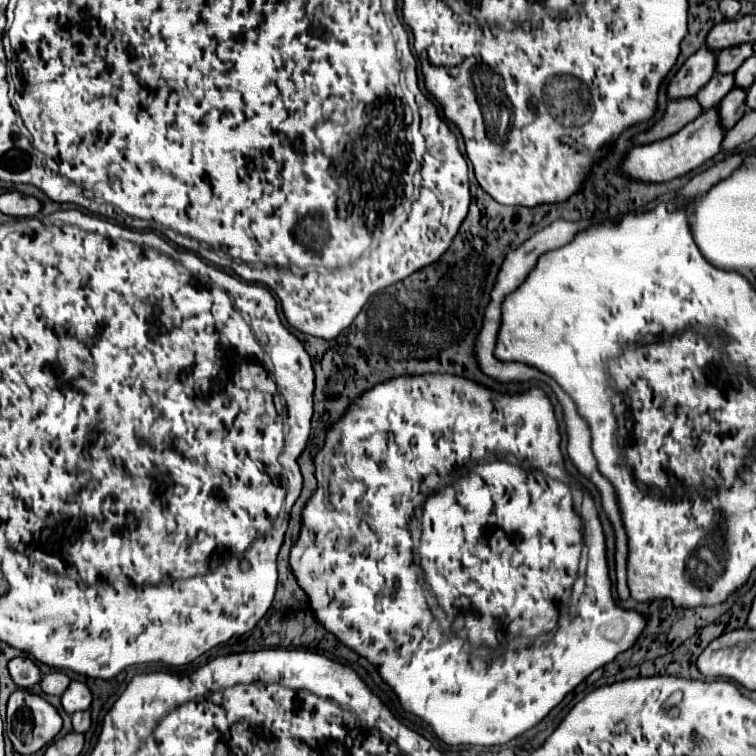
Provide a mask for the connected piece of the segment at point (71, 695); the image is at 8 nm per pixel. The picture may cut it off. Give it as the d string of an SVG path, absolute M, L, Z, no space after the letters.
M78 680L70 682L66 692L60 696L60 704L62 704L66 714L88 710L90 702L92 702L92 694L90 694L88 686L84 682L78 682Z

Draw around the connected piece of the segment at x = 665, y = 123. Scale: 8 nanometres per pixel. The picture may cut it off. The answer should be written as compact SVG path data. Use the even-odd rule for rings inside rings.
M696 98L672 100L672 102L668 102L668 108L662 114L662 118L652 128L648 128L644 134L638 134L636 138L632 138L632 142L636 146L642 146L642 144L650 144L650 142L668 138L668 136L676 134L678 130L682 130L688 122L696 120L698 116L700 116L700 106L698 106Z

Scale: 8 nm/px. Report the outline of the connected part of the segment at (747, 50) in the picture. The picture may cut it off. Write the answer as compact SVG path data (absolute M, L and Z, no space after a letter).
M752 44L720 50L716 54L716 72L720 72L720 74L732 74L750 56L752 56Z

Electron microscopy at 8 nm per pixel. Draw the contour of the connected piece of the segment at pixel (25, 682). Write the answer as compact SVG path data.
M18 656L18 658L12 658L8 662L8 670L10 670L10 678L16 682L18 688L32 688L34 684L40 682L40 670L38 666L26 658L26 656Z

